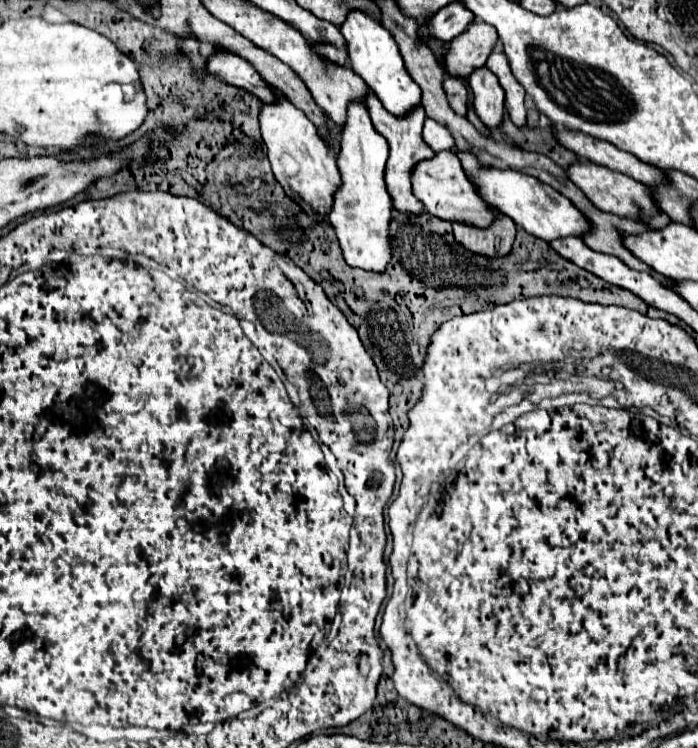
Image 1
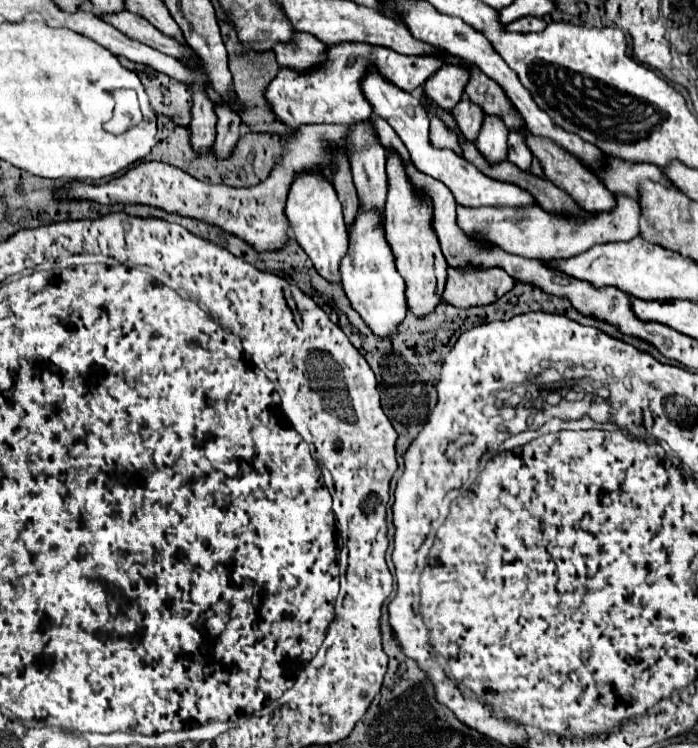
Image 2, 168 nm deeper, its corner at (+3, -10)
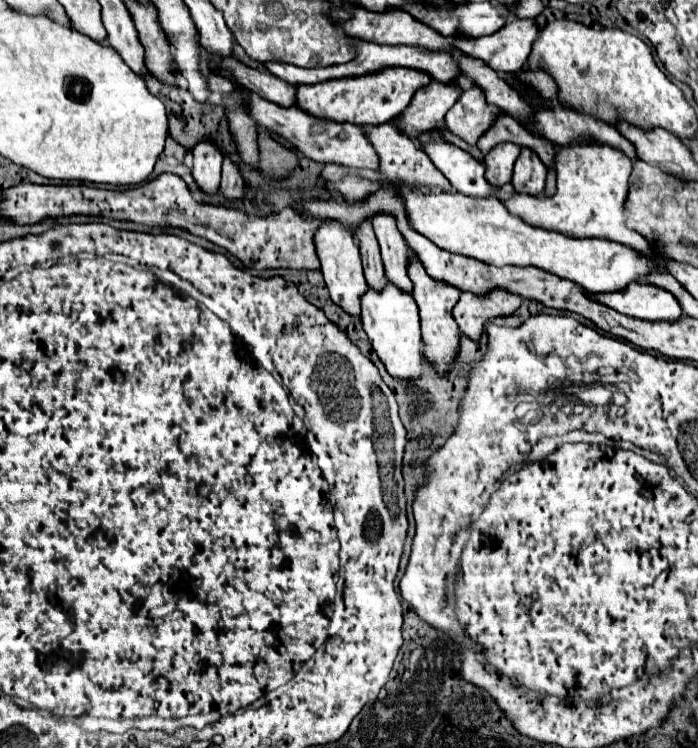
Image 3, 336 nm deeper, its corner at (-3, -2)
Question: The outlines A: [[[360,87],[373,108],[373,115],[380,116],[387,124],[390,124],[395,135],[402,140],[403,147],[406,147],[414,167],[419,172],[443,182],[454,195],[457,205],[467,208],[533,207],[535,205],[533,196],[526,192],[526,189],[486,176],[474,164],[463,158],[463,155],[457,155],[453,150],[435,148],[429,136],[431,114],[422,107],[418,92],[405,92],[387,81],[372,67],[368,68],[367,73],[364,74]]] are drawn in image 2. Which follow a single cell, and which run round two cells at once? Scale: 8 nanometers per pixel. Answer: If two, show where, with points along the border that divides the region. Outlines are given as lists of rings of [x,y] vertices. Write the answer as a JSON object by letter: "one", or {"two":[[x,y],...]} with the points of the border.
{"A":"one"}

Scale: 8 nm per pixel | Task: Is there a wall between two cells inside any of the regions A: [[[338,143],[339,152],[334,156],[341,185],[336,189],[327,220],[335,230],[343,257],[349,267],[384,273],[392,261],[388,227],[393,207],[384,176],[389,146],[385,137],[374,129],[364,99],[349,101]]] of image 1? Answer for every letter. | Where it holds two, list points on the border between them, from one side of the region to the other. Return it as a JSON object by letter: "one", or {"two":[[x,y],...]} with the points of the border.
{"A":"one"}

